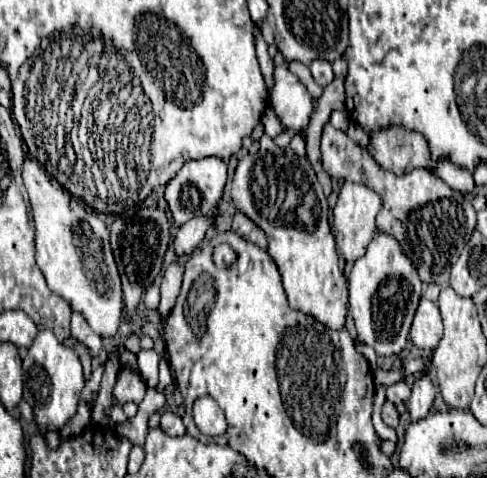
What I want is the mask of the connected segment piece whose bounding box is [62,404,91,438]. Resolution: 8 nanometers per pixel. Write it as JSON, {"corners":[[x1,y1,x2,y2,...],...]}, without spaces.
{"corners":[[80,404,78,406,78,412,76,412,76,416,62,428,62,432,66,432,64,434,64,438,66,436,74,436,74,434,78,434,78,432,82,432,88,424,91,422,91,411,88,410,89,404]]}

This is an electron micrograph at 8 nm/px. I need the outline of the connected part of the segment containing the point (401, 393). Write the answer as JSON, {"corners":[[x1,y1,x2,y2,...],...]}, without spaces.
{"corners":[[398,382,398,384,392,384,386,388,386,398,396,404,396,402,406,402,410,396,410,388,406,386,406,382]]}

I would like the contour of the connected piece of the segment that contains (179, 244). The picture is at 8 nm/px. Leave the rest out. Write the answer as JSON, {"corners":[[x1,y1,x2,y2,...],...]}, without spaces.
{"corners":[[204,214,204,216,194,216,192,220,188,220,176,240,174,240,174,246,176,246,176,254,178,256,184,256,184,254,190,254,206,236,206,232,210,230,210,226,214,224,214,214]]}

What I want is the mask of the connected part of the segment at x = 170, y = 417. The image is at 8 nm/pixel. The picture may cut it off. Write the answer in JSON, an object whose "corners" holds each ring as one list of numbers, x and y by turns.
{"corners":[[164,412,162,420,160,420,160,428,168,434,168,436,184,436,186,428,182,424,182,418,178,414,172,412]]}

